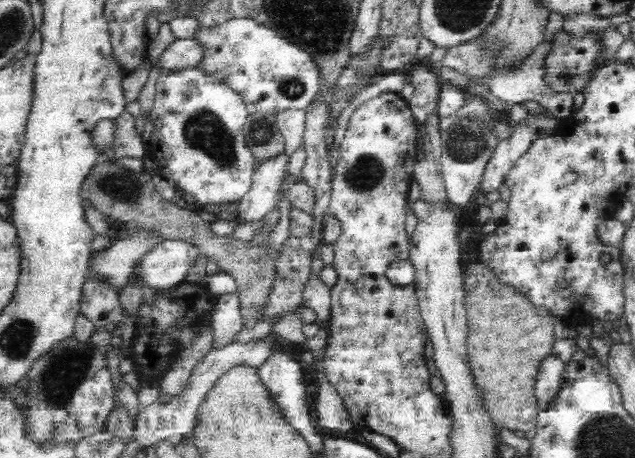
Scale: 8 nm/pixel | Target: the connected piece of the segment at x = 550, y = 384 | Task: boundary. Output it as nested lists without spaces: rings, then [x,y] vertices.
[[[550,355],[546,361],[542,361],[542,367],[538,371],[538,379],[534,385],[536,407],[539,411],[547,410],[558,395],[565,363]]]

